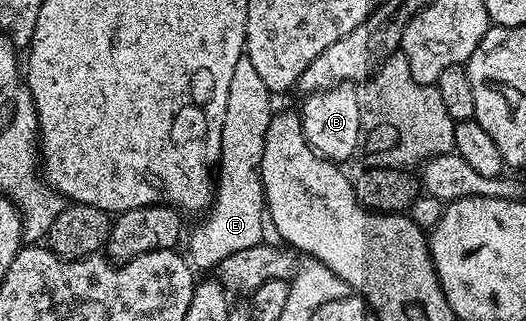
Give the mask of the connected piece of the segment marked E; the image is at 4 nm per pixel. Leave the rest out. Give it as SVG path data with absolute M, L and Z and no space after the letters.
M245 53L238 57L228 89L228 105L225 107L224 125L221 127L221 149L216 164L215 197L208 213L210 219L200 222L188 237L186 253L189 262L199 270L201 268L210 268L211 270L225 257L230 257L234 253L251 248L252 245L261 242L260 221L265 208L261 167L266 131L274 112L272 99L274 99L273 94L264 85L264 81L260 79L256 69L253 68L251 59Z

